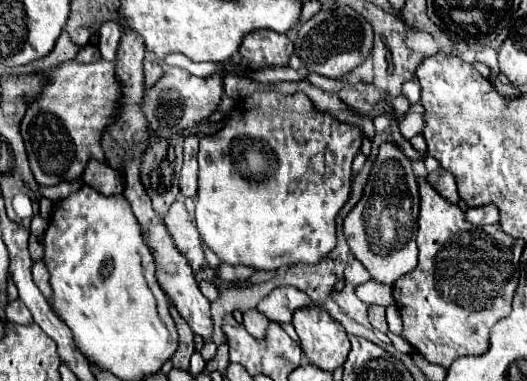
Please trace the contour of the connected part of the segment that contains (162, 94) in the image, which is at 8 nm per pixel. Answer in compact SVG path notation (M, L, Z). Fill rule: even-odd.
M169 68L155 86L145 90L141 110L153 132L159 132L161 138L173 138L173 136L179 136L181 130L195 126L207 116L211 116L217 110L221 98L223 98L221 72L213 72L207 78L199 78L199 76L189 74L183 68Z

